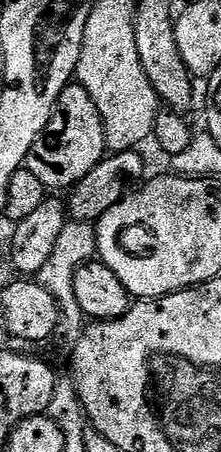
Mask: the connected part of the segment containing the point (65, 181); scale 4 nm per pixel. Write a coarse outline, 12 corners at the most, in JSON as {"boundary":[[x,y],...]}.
{"boundary":[[70,82],[27,167],[46,189],[80,184],[107,147],[87,89]]}

